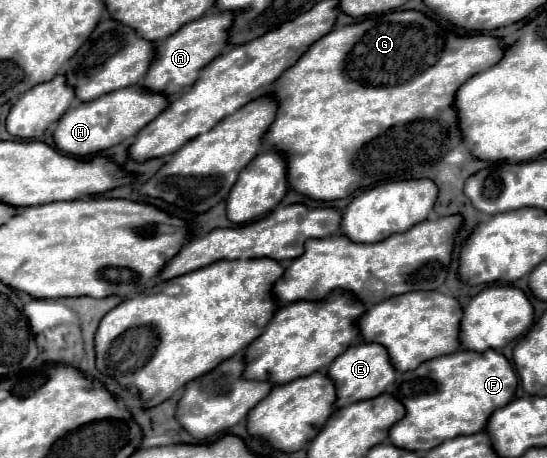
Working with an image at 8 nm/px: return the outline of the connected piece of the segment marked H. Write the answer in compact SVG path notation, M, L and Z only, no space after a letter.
M137 84L103 94L101 98L95 98L91 102L77 102L65 112L65 116L59 120L59 126L53 132L57 150L71 156L89 156L95 152L103 152L135 136L157 114L161 114L161 110L169 106L169 102L171 98L157 98L153 90L149 90L149 94L141 94L141 90L137 90Z

